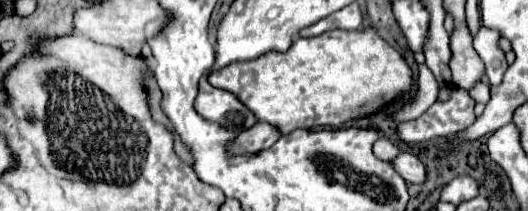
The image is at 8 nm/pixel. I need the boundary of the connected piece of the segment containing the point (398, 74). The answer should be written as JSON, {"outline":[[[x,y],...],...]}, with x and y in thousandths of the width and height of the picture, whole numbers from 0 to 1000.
{"outline":[[[701,128],[701,137],[678,137],[678,147],[640,147],[640,137],[636,137],[636,147],[617,147],[614,166],[587,175],[587,185],[561,175],[553,213],[564,213],[564,242],[557,242],[557,223],[553,223],[553,232],[542,242],[542,251],[511,242],[511,251],[500,251],[500,261],[477,280],[477,289],[447,289],[447,299],[436,299],[436,308],[428,308],[428,318],[420,318],[420,327],[413,327],[413,336],[402,336],[398,365],[394,365],[394,384],[398,384],[402,412],[417,412],[417,422],[428,422],[428,431],[443,441],[492,573],[504,573],[504,583],[511,583],[511,592],[530,602],[534,630],[549,630],[549,621],[557,621],[557,611],[591,611],[591,602],[648,602],[655,573],[682,564],[682,555],[697,555],[697,545],[705,545],[705,536],[712,536],[712,526],[723,526],[723,517],[735,507],[739,488],[750,498],[750,479],[754,479],[758,460],[761,460],[761,479],[765,479],[765,450],[773,450],[773,479],[780,469],[777,441],[780,441],[780,422],[784,422],[784,374],[780,374],[780,327],[777,327],[777,308],[769,299],[765,261],[761,261],[758,242],[750,242],[750,223],[746,223],[739,194],[731,194],[727,175],[720,175],[716,147],[705,137],[705,128]]]}

